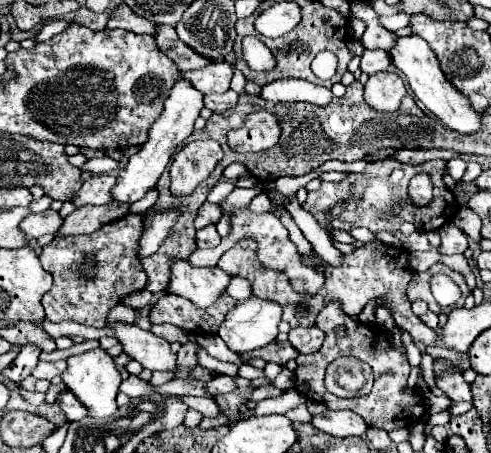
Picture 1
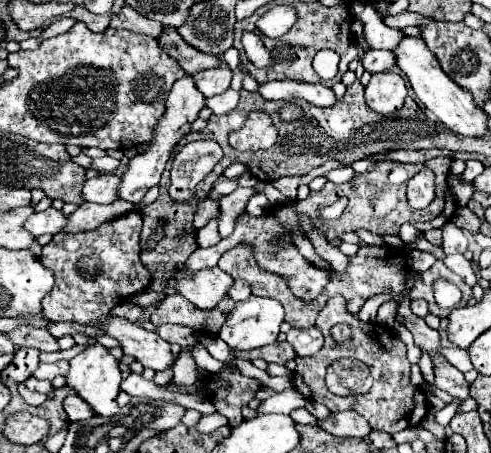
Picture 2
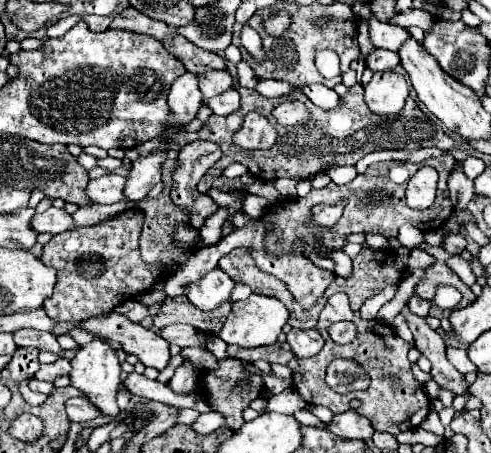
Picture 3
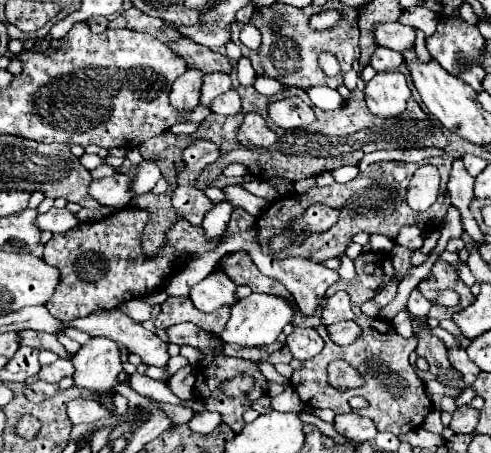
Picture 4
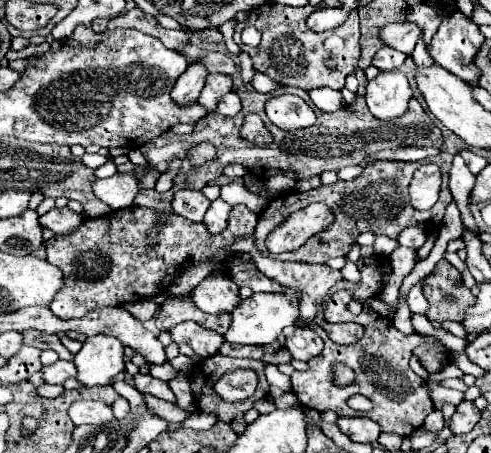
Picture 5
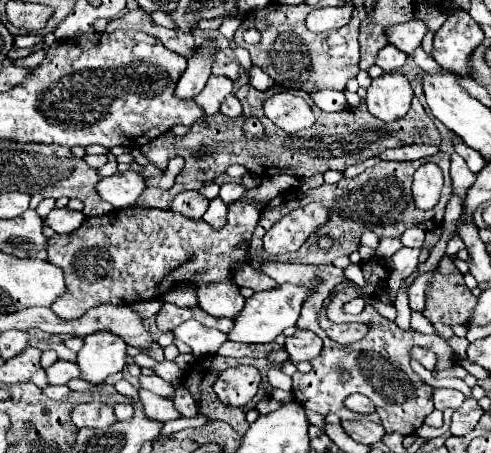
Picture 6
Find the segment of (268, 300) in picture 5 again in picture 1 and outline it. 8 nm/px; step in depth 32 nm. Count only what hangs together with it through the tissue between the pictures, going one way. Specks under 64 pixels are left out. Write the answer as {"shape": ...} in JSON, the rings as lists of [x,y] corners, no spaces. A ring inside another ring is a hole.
{"shape":[[[250,296],[228,312],[218,336],[228,344],[230,350],[248,352],[274,342],[280,320],[282,306],[278,302]]]}

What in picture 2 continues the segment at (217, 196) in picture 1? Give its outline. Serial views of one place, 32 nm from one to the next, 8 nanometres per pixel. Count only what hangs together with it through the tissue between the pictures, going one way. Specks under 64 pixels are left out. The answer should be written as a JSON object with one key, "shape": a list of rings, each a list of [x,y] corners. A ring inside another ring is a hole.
{"shape":[[[226,180],[216,184],[209,194],[209,198],[217,201],[220,197],[232,193],[239,187],[238,182],[234,180]]]}

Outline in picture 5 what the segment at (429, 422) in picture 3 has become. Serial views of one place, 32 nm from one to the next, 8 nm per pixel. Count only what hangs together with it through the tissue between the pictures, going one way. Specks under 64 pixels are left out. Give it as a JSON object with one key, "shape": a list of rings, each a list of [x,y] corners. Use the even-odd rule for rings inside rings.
{"shape":[[[434,410],[434,412],[430,412],[430,414],[426,416],[426,422],[424,422],[424,426],[426,426],[428,430],[434,430],[434,432],[442,430],[442,428],[444,428],[444,418],[442,418],[442,412],[440,412],[440,410]]]}

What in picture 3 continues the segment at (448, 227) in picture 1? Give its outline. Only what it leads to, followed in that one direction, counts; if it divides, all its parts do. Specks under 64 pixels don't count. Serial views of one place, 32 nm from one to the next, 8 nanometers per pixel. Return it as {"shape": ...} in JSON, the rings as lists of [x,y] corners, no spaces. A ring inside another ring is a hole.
{"shape":[[[450,234],[444,242],[444,250],[450,254],[460,254],[466,248],[466,240],[462,234]]]}

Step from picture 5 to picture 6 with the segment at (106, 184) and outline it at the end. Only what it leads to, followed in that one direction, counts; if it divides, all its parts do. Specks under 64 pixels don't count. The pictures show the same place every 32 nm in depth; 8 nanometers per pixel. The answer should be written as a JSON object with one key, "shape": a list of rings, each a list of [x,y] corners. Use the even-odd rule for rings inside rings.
{"shape":[[[126,170],[126,172],[116,172],[110,178],[102,178],[96,190],[106,202],[110,202],[116,210],[120,210],[120,208],[134,206],[146,186],[148,184],[142,174],[134,170]]]}

